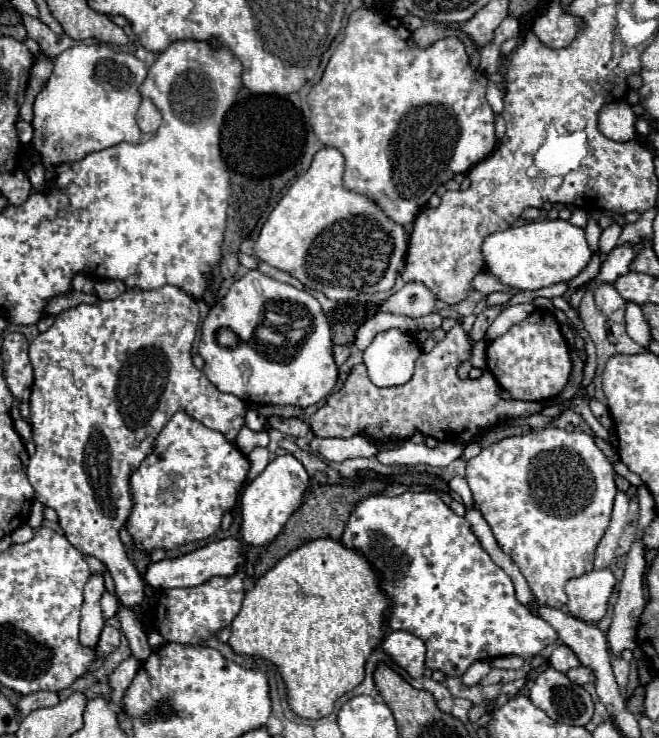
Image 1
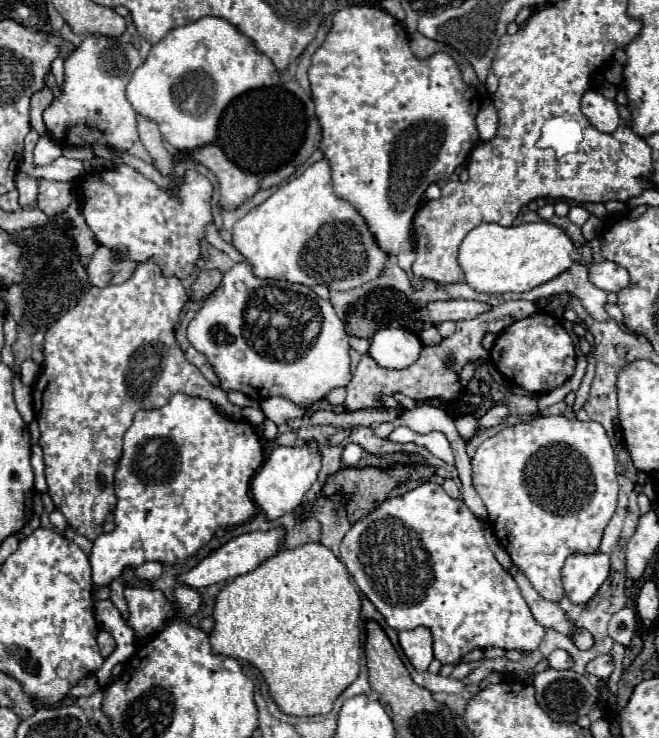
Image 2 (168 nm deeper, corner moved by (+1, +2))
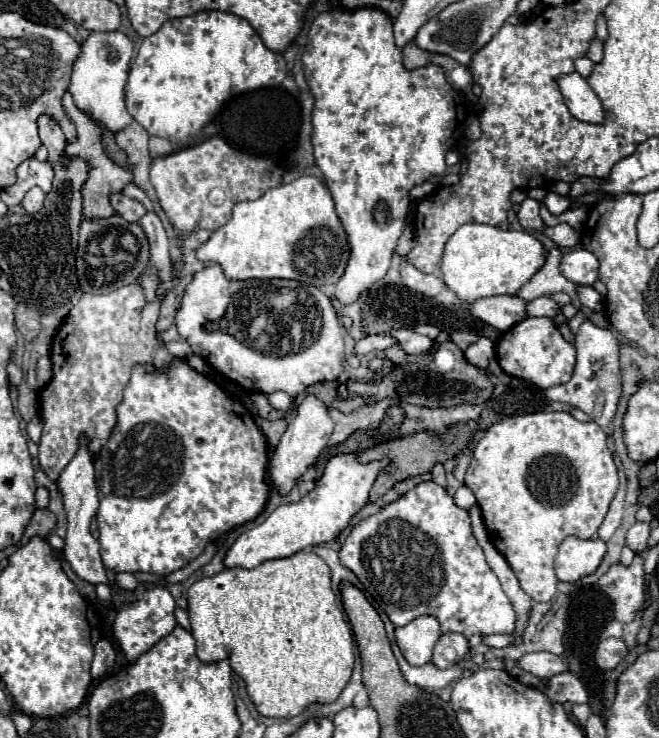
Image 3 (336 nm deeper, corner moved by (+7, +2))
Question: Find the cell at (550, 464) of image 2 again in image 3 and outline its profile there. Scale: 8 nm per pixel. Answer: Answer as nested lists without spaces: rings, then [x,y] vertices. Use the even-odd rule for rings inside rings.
[[[533,412],[503,418],[489,426],[473,450],[471,464],[465,474],[465,486],[473,490],[491,544],[505,556],[515,572],[521,588],[533,602],[549,602],[555,596],[553,560],[559,544],[567,536],[581,540],[597,538],[609,504],[617,492],[619,476],[613,452],[607,446],[607,434],[595,422],[579,422],[569,412]]]

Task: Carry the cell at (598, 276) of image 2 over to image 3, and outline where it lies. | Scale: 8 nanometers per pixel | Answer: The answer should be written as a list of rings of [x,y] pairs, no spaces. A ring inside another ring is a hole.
[[[571,250],[563,254],[561,272],[567,280],[579,286],[593,286],[599,278],[599,260],[589,250]]]

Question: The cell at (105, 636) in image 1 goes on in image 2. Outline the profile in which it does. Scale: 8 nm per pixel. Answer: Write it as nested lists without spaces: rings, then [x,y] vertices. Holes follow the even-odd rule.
[[[101,630],[101,632],[99,632],[97,644],[99,644],[99,650],[101,650],[101,656],[103,656],[103,658],[107,658],[107,656],[115,650],[115,640],[113,640],[113,636],[111,636],[107,630]]]

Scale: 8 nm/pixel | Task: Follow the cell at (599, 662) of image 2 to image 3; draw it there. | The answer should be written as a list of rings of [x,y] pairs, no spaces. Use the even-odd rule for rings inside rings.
[[[607,638],[597,646],[593,660],[595,660],[595,666],[599,670],[613,670],[627,656],[627,652],[629,650],[621,640]]]

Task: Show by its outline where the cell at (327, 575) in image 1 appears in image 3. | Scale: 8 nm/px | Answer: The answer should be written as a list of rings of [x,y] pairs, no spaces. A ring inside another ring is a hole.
[[[311,550],[289,558],[267,560],[253,570],[225,568],[211,578],[195,582],[189,592],[191,634],[197,640],[201,662],[229,658],[231,668],[245,680],[247,694],[259,714],[271,718],[293,718],[311,704],[331,704],[347,686],[353,672],[353,634],[331,588],[329,566]]]

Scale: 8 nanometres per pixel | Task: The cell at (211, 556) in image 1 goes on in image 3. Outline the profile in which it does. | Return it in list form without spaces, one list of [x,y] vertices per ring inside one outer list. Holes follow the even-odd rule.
[[[339,454],[327,462],[325,474],[317,480],[315,490],[301,502],[279,506],[263,524],[243,532],[223,558],[225,568],[257,568],[265,560],[287,558],[299,550],[309,550],[321,542],[331,542],[349,526],[351,516],[367,504],[369,490],[377,474],[387,466],[387,460],[359,464],[355,454]]]

